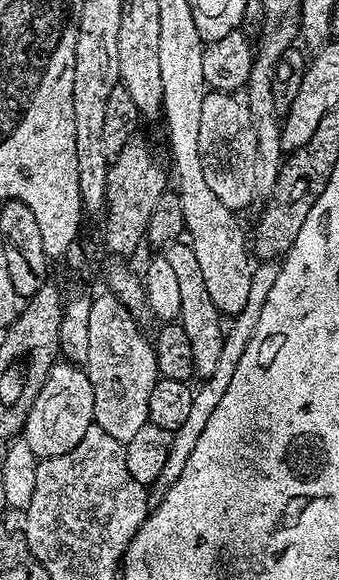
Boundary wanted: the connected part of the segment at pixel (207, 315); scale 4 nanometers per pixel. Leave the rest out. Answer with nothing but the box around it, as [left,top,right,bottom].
[165,239,225,379]

